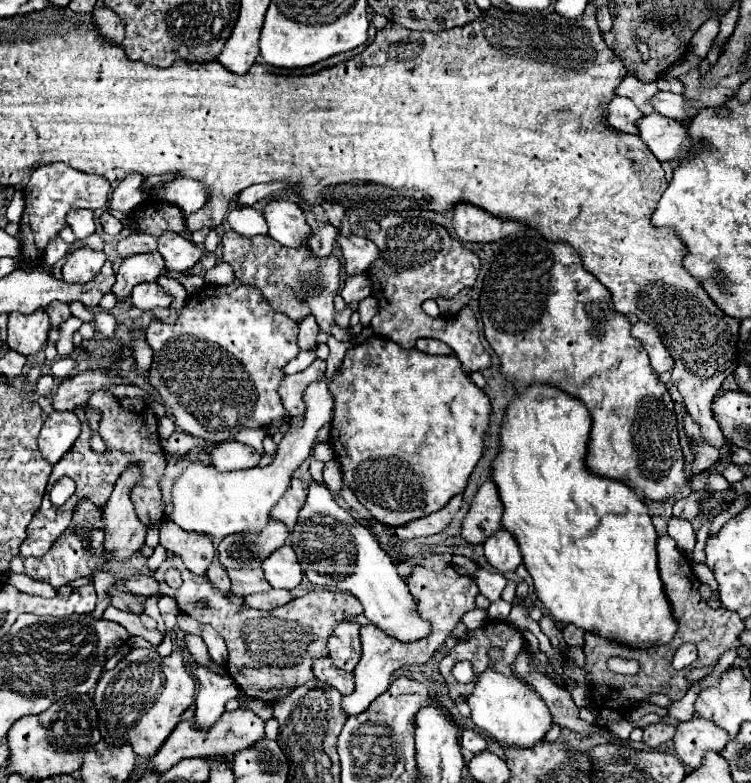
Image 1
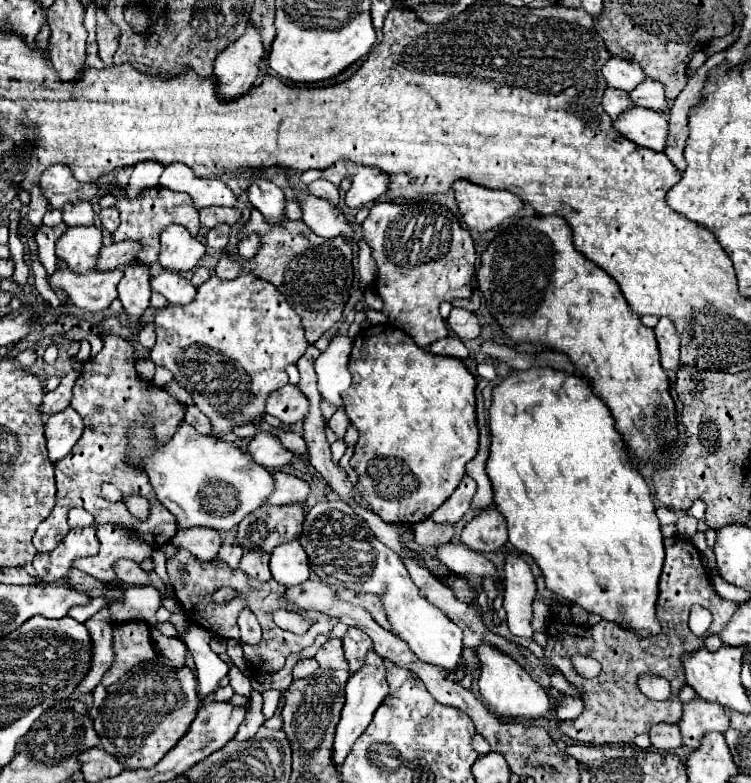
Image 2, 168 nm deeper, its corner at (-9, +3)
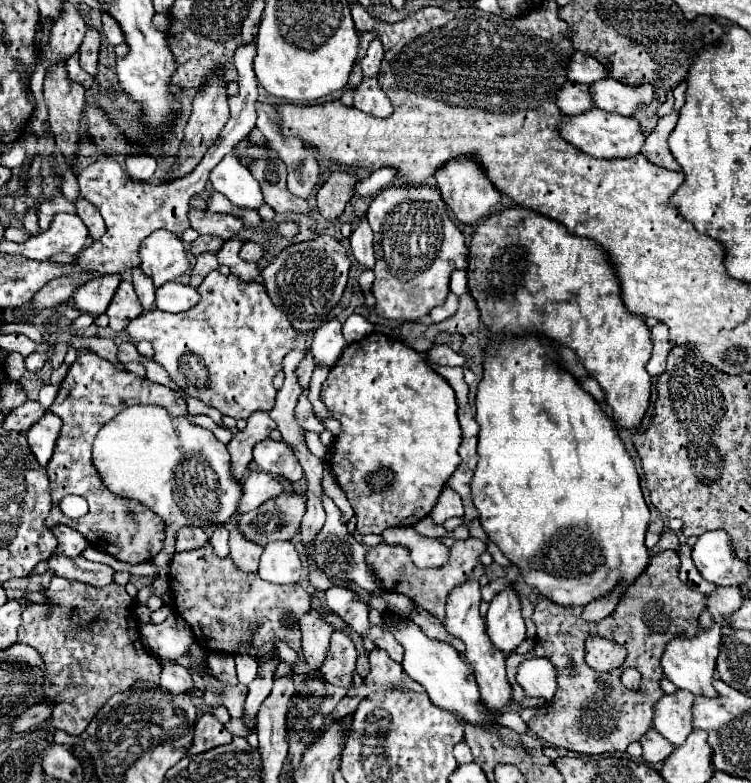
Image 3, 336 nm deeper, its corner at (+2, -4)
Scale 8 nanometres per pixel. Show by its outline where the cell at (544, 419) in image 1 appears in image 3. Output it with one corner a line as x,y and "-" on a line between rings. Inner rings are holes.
527,331
525,335
513,337
509,341
495,341
491,339
489,345
485,347
485,359
483,359
483,379
479,381
479,391
475,397
475,419
481,427
479,431
479,447
477,447
477,467
475,467
475,475
471,479
471,497
473,503
479,511
479,521
487,533
487,537
503,551
503,555
519,567
521,577
527,585
539,589
541,595
545,595
547,599
553,599
555,603
561,605
587,605
591,601
595,601
597,597
603,597
605,593
609,593
619,581
627,581
633,583
649,565
649,551
645,547
645,533
647,533
647,525
649,525
649,509
647,503
643,499
641,493
641,485
639,485
639,475
635,469
633,459
629,457
623,441
617,435
615,423
613,419
601,409
601,405
587,393
581,389
581,385
577,383
577,379
565,371
565,367
561,367
555,361
555,347
551,345
549,339
545,339
543,335
533,335
533,331
-
569,543
583,543
587,545
587,549
579,549
573,545
573,549
569,549

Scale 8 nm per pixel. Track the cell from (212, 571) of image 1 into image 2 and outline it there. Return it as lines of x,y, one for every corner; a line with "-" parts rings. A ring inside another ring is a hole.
222,544
220,552
218,552
218,558
222,562
226,562
230,568
238,568
238,562
242,558
242,548
236,546
236,544

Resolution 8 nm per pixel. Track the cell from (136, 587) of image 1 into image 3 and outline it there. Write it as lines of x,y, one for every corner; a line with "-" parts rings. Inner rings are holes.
51,555
49,557
49,571
57,577
89,583
93,587
105,587
113,583
115,571
109,565
87,561
83,555
65,557
65,555

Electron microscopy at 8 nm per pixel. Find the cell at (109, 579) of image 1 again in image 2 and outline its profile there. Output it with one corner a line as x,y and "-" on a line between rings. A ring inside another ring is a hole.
108,608
100,610
92,618
88,618
84,624
90,630
92,642
94,642
92,668
90,668
88,676
82,680
82,684
76,688
76,692
70,698
78,698
80,694
92,692
94,686
100,684
102,676
106,674
106,668
110,668
110,662
114,660
114,654
112,654
112,620
110,620

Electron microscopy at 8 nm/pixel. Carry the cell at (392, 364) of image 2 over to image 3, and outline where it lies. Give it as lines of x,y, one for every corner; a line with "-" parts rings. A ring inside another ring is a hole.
371,333
365,339
351,343
345,347
341,359
331,367
329,377
323,383
321,389
321,401
327,407
327,411
341,423
341,431
335,437
333,445
331,445
331,459
329,459
329,469
335,475
337,485
345,491
351,507
355,509
357,515
357,531
361,535
373,533
373,535
381,535
385,529
389,527
411,527
417,521
421,521
423,517
427,517
431,513
431,509
435,507
439,493
443,491
443,485
447,483
447,479
453,475
453,471
459,467
461,457
457,453
457,447
461,443
461,427
457,421
457,403
455,403
455,391
449,387
449,383
445,383
445,379
441,375
437,375
427,363
425,357
421,357
415,349
407,347
405,343
401,343
399,339
393,339
391,335
383,335
383,333

